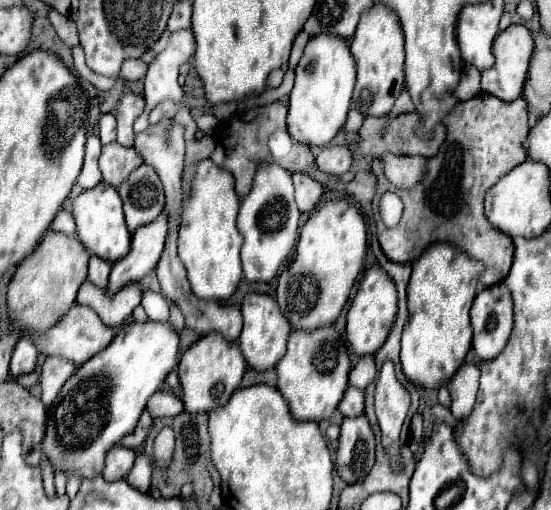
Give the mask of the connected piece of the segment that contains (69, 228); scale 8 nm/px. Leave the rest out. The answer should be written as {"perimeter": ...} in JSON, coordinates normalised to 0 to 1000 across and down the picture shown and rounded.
{"perimeter":[[[109,412],[102,420],[102,427],[94,431],[94,439],[91,439],[91,451],[113,455],[113,459],[134,459],[138,455],[138,439],[134,439],[131,420],[123,412]]]}

